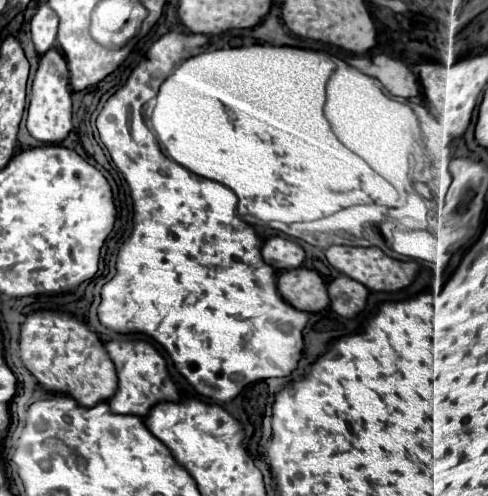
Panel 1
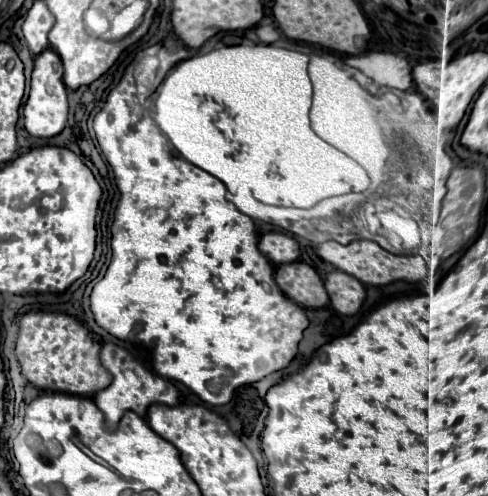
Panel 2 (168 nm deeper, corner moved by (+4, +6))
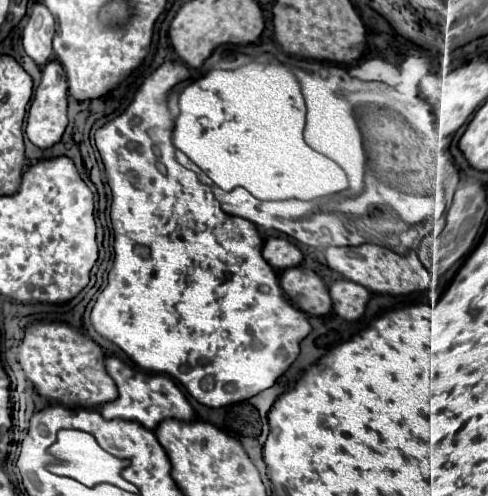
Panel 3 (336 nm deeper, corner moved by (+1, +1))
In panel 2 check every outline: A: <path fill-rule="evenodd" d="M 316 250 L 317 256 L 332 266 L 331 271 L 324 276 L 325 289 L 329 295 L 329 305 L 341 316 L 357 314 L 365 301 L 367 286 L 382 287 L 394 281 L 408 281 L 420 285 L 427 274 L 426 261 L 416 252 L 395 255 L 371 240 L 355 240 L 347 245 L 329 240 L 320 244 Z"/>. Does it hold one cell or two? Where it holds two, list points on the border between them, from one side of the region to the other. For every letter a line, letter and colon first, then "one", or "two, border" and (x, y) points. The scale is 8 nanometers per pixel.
A: two, border (332, 269), (338, 269), (355, 276), (365, 287)

